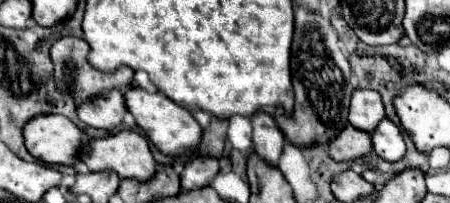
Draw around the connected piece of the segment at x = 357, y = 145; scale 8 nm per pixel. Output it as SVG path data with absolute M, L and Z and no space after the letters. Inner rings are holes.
M347 124L343 132L329 146L331 146L331 158L337 162L351 162L355 158L361 158L373 152L369 134L353 128L351 124Z

